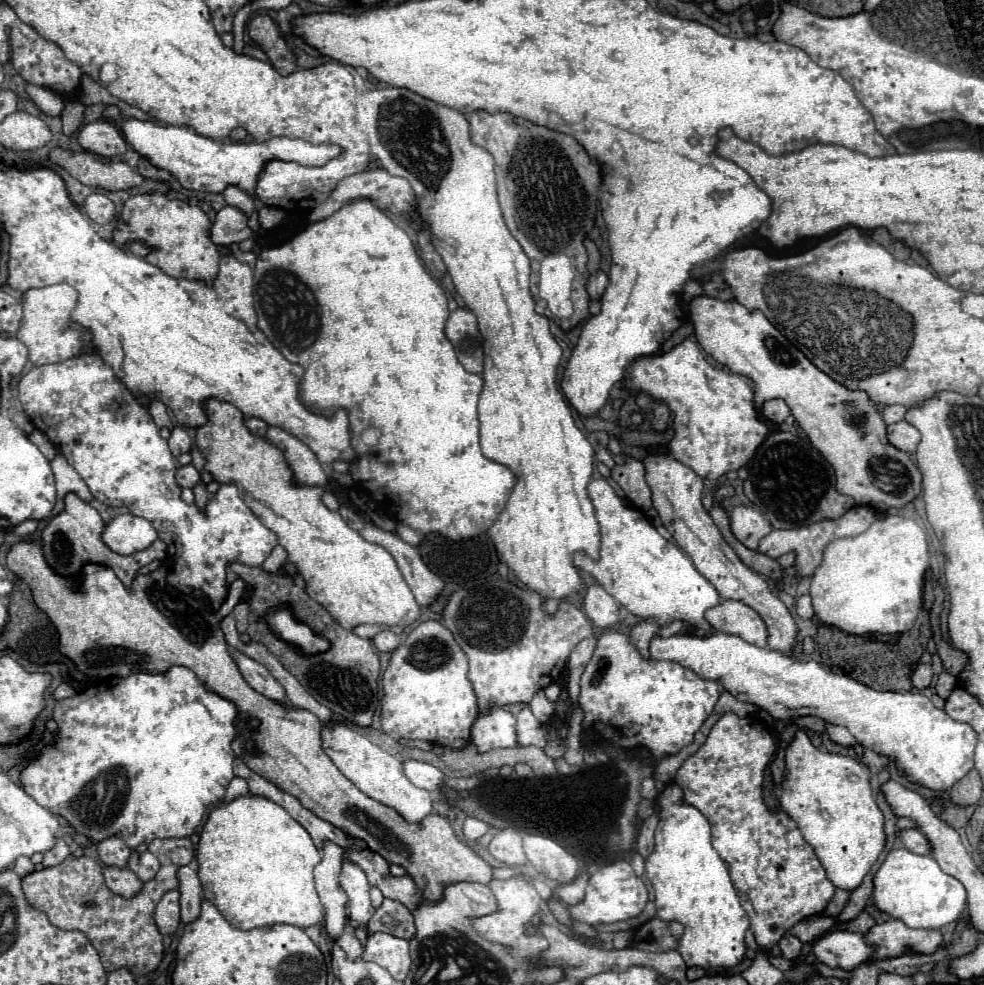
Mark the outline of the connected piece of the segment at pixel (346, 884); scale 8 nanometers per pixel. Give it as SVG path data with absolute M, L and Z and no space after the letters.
M352 862L342 864L340 886L348 894L348 908L350 908L350 926L360 928L366 926L370 916L374 914L374 906L370 904L370 886L362 868Z

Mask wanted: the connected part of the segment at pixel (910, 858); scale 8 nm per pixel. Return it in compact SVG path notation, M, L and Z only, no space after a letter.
M906 848L888 852L884 864L874 876L876 908L902 920L910 928L942 928L958 920L966 906L966 888L960 880L940 870L932 856L914 854Z

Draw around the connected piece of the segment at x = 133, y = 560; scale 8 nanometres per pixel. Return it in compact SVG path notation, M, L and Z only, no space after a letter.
M72 492L66 494L64 496L64 510L60 514L56 514L42 530L42 544L44 544L44 554L46 554L48 564L62 576L78 574L86 562L106 564L116 572L116 576L126 586L130 586L142 566L150 564L152 560L164 560L167 557L167 546L162 540L156 540L150 548L146 548L142 552L134 552L130 556L116 554L102 542L102 532L104 532L104 520L100 518L98 510L92 508L88 502L80 500L76 494L72 494Z

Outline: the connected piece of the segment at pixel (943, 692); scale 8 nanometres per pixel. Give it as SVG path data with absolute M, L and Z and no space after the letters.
M944 670L944 672L940 672L938 682L936 682L936 692L938 692L938 696L946 700L946 698L948 698L948 694L956 688L956 682L958 682L958 680L956 680L956 676L952 676L950 672L946 672L946 670Z

